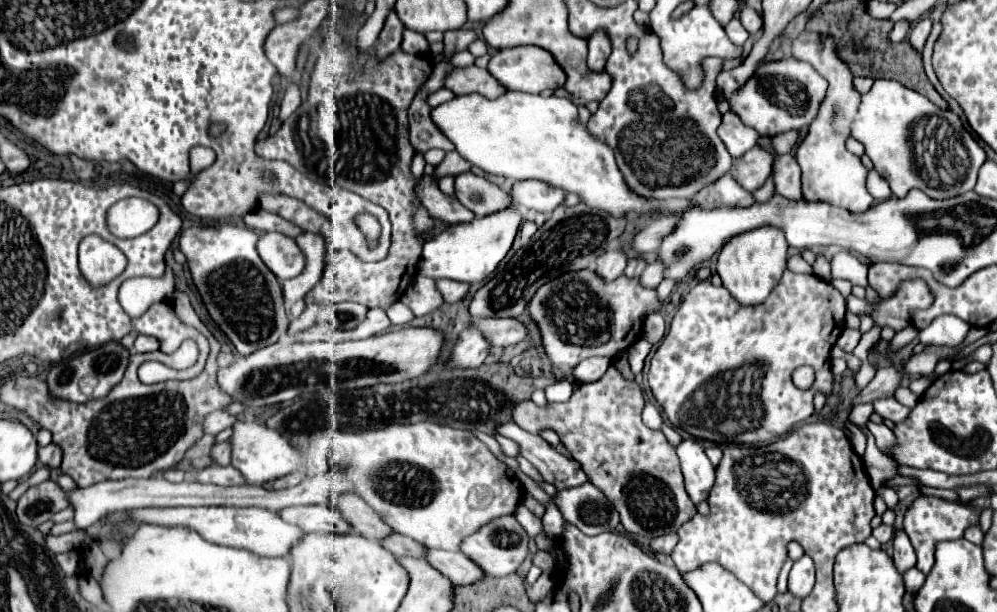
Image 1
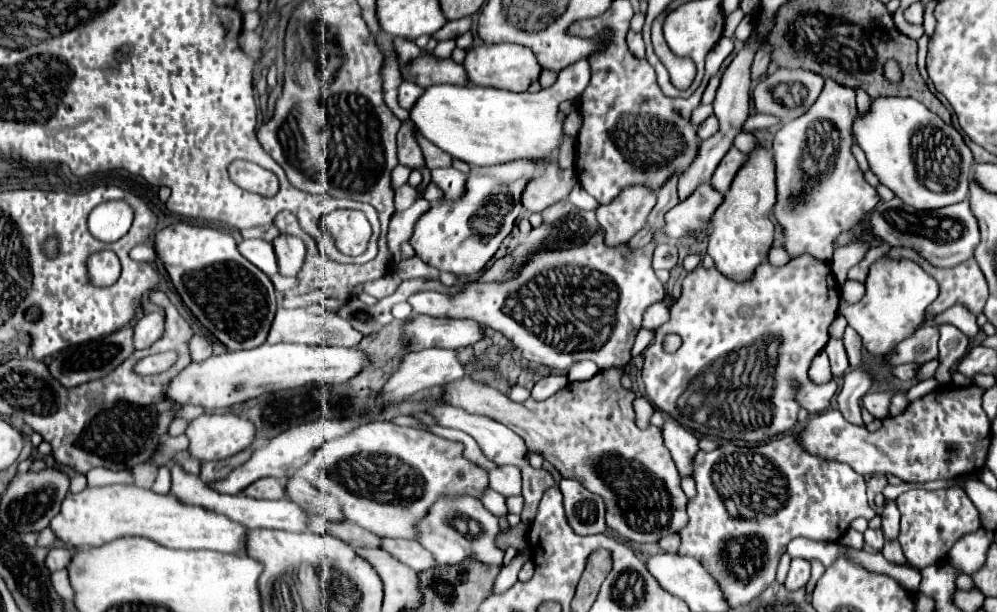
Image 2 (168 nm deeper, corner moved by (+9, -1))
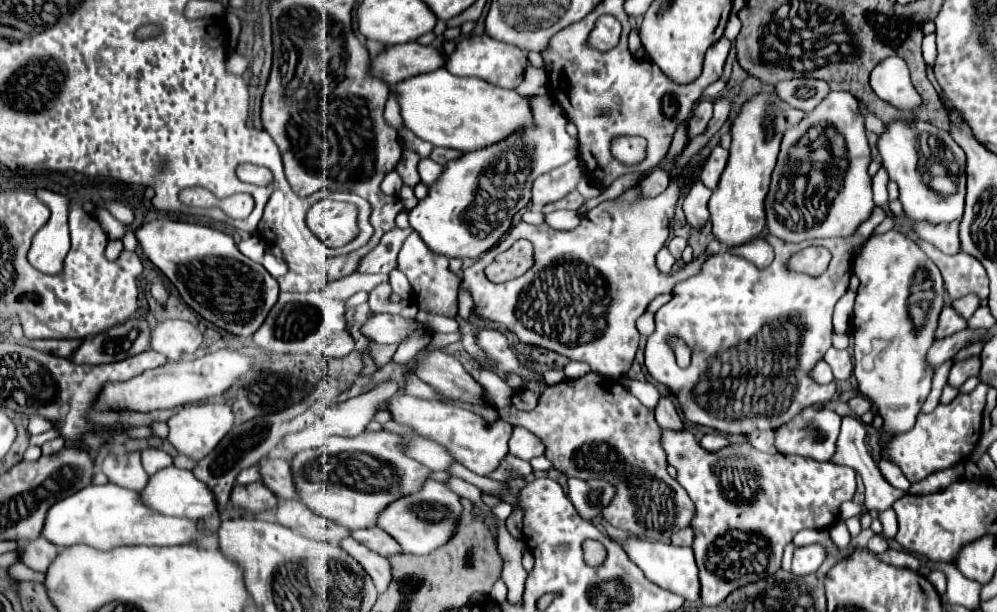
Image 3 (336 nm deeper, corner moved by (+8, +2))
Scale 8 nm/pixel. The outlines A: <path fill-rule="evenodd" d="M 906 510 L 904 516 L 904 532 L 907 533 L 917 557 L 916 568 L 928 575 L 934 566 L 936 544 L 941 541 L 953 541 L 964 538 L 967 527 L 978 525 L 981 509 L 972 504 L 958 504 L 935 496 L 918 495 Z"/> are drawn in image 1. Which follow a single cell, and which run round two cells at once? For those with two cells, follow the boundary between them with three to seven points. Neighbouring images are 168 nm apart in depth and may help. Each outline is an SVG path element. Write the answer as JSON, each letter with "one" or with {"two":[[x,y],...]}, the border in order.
{"A":"one"}

